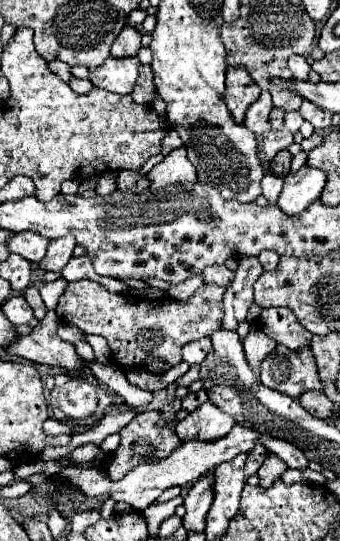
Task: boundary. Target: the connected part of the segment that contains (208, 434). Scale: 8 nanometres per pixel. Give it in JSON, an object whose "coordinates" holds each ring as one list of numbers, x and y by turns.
{"coordinates":[[202,403,198,409,188,413,186,419,178,421,174,427,174,433,182,441,216,441,234,427,234,419,230,415,224,415,218,407,212,407,212,403]]}

